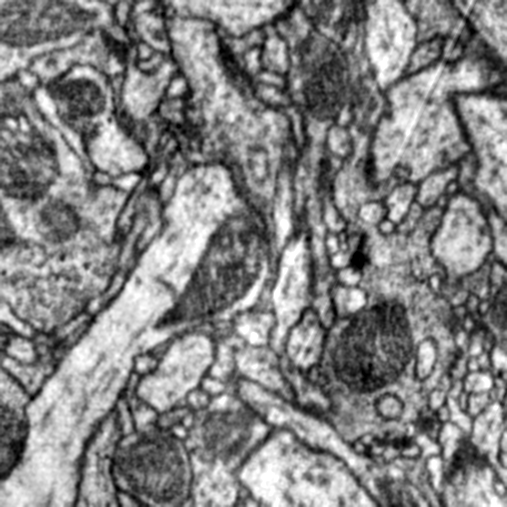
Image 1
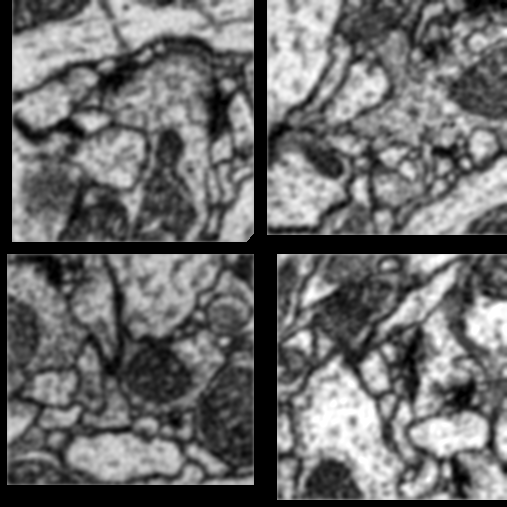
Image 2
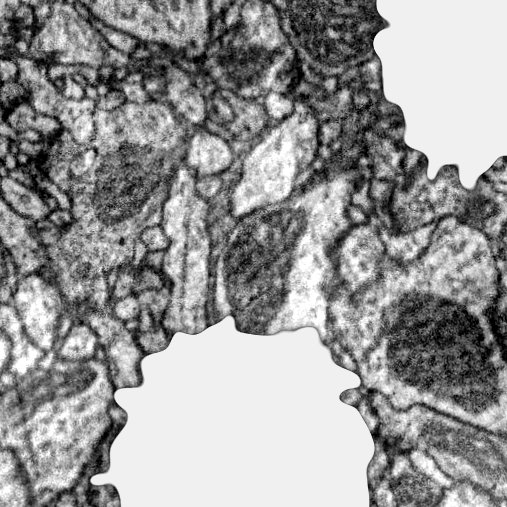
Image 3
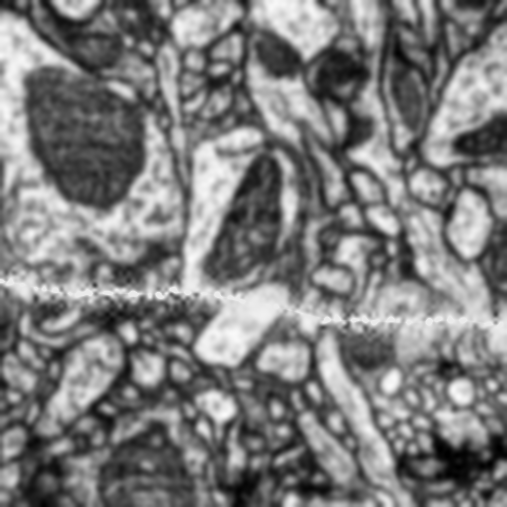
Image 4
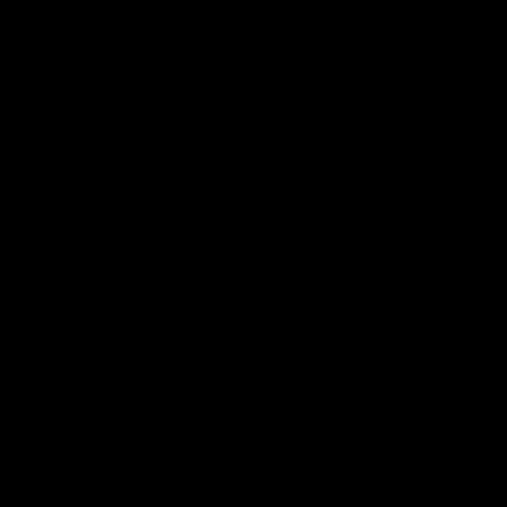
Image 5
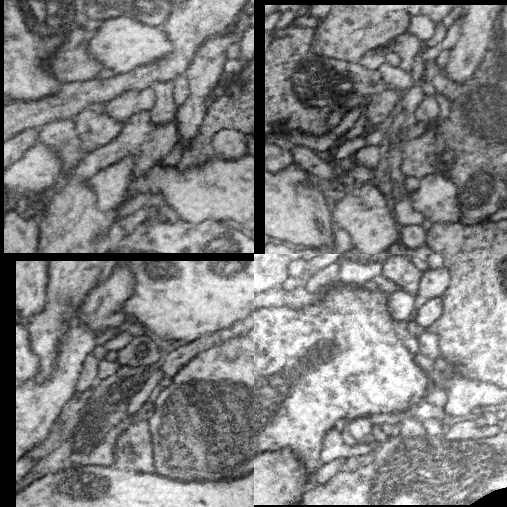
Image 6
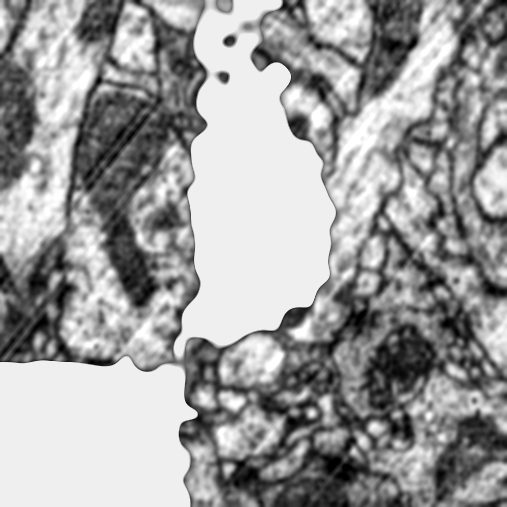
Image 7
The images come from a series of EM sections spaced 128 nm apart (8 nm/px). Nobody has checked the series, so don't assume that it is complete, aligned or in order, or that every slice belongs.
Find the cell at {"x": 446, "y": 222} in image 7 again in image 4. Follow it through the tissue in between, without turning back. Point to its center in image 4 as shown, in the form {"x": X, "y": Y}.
{"x": 367, "y": 190}

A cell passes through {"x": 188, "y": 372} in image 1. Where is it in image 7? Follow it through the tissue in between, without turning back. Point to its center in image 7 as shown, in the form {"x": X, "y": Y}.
{"x": 420, "y": 28}

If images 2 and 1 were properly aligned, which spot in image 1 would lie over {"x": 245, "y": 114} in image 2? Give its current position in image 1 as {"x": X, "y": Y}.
{"x": 3, "y": 342}

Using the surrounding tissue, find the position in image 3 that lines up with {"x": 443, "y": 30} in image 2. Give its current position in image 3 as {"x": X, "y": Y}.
{"x": 42, "y": 199}

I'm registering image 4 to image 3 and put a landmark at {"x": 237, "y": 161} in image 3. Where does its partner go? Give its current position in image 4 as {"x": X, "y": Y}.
{"x": 266, "y": 347}

